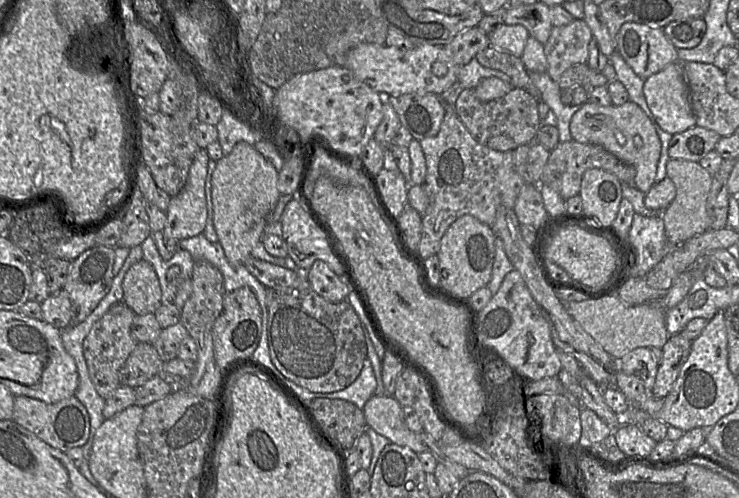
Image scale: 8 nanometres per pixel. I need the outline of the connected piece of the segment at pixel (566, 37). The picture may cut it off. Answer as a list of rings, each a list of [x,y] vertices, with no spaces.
[[[573,19],[563,26],[553,26],[544,45],[547,73],[553,81],[558,82],[561,75],[571,66],[587,64],[592,38],[589,26],[582,19]]]

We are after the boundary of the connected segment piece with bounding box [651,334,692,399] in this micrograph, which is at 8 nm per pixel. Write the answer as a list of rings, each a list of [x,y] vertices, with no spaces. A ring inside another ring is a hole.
[[[682,334],[671,335],[661,348],[663,357],[658,366],[651,395],[665,399],[679,375],[679,372],[691,352],[692,340]]]

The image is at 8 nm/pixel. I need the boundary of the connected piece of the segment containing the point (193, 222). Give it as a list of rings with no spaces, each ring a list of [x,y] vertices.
[[[200,149],[184,188],[171,198],[163,230],[167,238],[180,241],[204,232],[208,216],[205,182],[209,160],[207,150]]]

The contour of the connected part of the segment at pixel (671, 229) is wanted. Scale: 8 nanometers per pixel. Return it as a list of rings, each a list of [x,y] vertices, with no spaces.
[[[669,159],[666,165],[667,177],[676,187],[676,195],[671,204],[662,212],[664,230],[673,248],[688,239],[703,234],[710,229],[707,213],[707,199],[712,186],[712,175],[698,162],[684,159]]]

